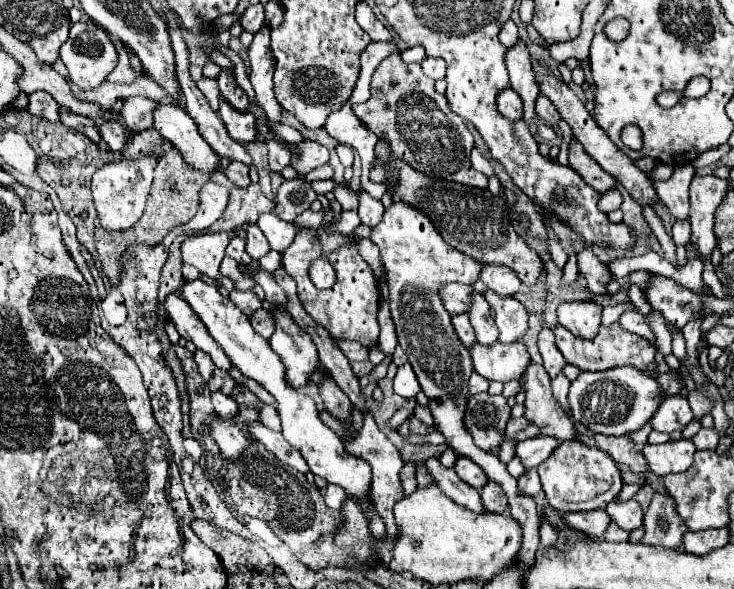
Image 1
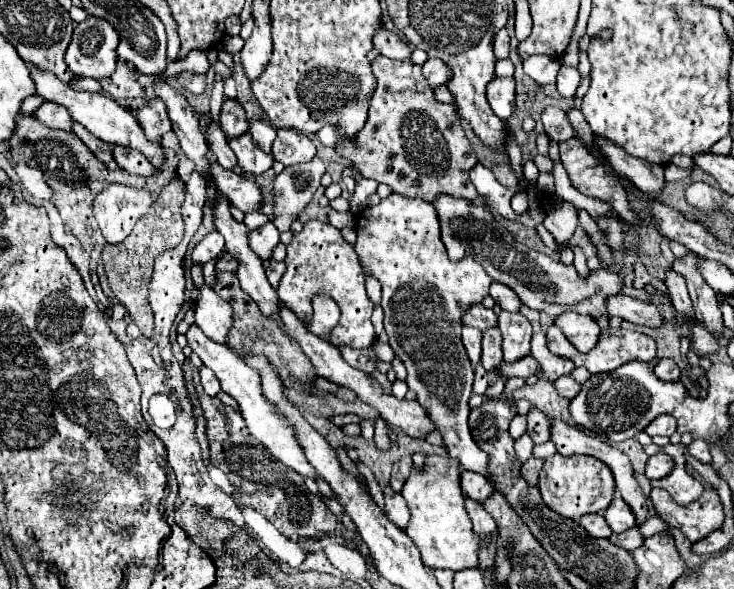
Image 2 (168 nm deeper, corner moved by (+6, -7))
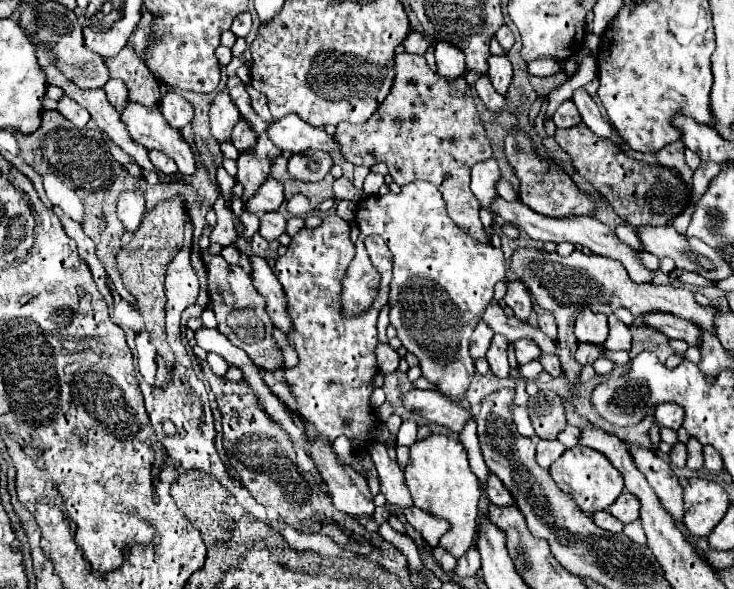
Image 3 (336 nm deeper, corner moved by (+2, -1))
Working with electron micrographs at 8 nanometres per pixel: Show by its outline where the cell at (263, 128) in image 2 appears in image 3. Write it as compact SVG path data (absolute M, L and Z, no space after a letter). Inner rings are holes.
M248 88L248 94L250 94L250 100L252 100L252 108L254 108L254 112L266 122L266 126L270 126L274 118L272 118L272 114L270 114L270 110L268 110L266 96L264 96L262 92L254 90L254 88Z

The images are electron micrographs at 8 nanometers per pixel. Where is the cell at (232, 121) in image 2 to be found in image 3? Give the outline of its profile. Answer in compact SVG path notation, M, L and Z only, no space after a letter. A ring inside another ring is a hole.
M240 118L238 124L236 124L234 130L232 130L232 144L234 144L240 152L244 152L244 150L248 150L250 146L254 146L254 142L256 142L256 132L252 130L252 126L250 126L248 120Z

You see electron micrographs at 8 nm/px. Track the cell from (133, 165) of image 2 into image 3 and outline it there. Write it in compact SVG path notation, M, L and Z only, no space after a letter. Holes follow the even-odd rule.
M150 150L150 162L154 164L154 168L158 172L164 172L164 174L174 174L178 168L174 166L174 162L166 156L162 156L158 150Z

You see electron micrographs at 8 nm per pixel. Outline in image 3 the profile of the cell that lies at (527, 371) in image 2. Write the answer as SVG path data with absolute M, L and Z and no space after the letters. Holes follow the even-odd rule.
M542 354L540 358L538 358L538 362L544 366L544 370L550 374L550 376L560 376L562 374L562 368L560 368L560 360L558 360L558 356L554 354Z

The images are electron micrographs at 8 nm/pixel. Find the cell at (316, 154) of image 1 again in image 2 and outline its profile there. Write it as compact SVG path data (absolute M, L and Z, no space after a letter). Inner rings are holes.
M282 128L278 130L278 138L272 144L272 156L284 166L294 166L312 160L316 156L316 146L308 136L292 128Z

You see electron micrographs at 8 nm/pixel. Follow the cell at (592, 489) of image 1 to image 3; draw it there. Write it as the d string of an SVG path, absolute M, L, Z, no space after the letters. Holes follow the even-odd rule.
M574 446L568 448L558 462L554 462L550 466L550 476L554 478L556 486L566 492L568 496L572 496L572 500L578 504L578 508L586 514L594 514L598 510L608 510L610 504L622 494L624 490L624 480L622 474L610 464L610 460L586 446Z

